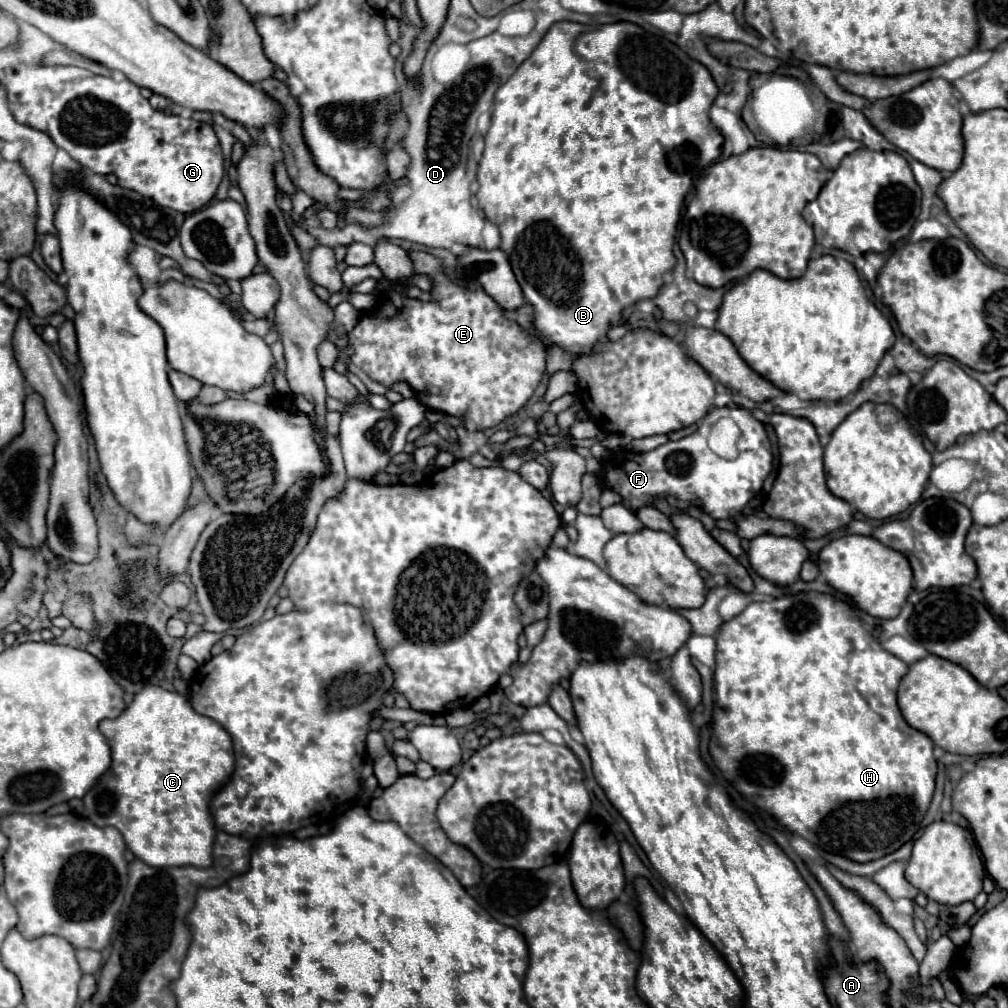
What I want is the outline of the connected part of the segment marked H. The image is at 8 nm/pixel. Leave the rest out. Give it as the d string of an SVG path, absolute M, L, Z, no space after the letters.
M797 593L797 595L781 595L771 601L753 601L739 615L725 621L717 633L717 667L715 667L715 717L713 717L713 733L717 739L712 739L709 752L716 767L721 769L725 779L733 783L745 797L755 801L761 809L771 813L787 831L793 831L817 845L819 849L835 855L843 855L847 859L865 863L879 859L887 853L897 851L903 843L911 841L917 833L935 789L935 773L937 761L933 757L933 741L911 729L901 711L897 707L897 687L901 677L907 673L907 665L885 651L881 643L865 631L863 623L857 619L853 607L833 595L825 593Z

